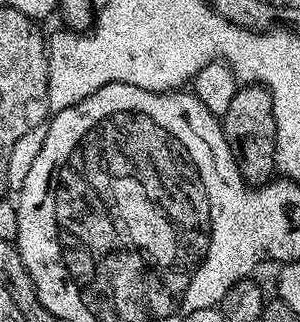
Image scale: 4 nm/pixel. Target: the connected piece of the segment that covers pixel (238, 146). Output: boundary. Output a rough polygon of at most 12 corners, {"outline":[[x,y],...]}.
{"outline":[[240,84],[221,124],[244,181],[277,173],[281,125],[267,86]]}

